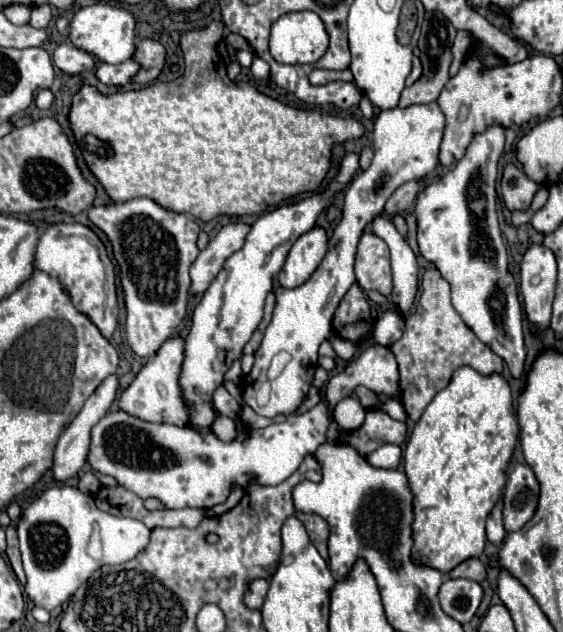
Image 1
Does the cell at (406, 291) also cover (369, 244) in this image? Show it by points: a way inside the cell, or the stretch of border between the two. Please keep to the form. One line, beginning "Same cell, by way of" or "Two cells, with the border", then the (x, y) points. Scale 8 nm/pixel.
Two cells, with the border (373, 233), (380, 237), (381, 240), (384, 240), (385, 244), (389, 247), (391, 257), (391, 274), (393, 277), (393, 289), (391, 295)

